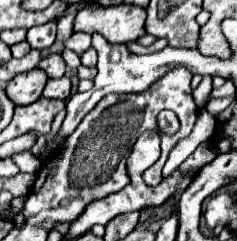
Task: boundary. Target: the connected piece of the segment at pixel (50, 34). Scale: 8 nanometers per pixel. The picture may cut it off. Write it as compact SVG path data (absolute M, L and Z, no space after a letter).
M46 22L42 26L34 26L28 30L28 44L40 52L48 50L56 40L56 22Z

